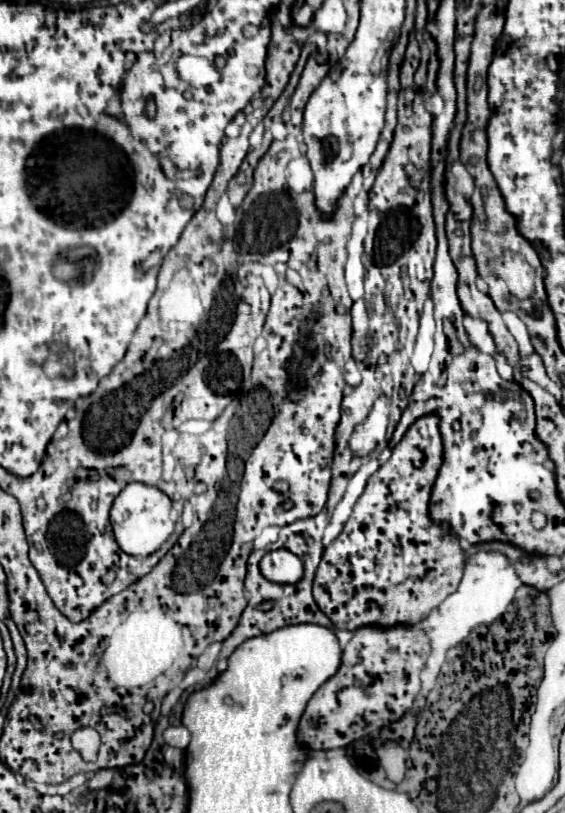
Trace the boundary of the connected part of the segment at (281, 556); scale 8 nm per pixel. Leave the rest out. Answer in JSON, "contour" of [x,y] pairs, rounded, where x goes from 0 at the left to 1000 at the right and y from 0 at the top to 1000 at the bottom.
{"contour":[[[510,675],[474,678],[460,690],[460,702],[485,717],[527,717],[538,707],[535,690]]]}

